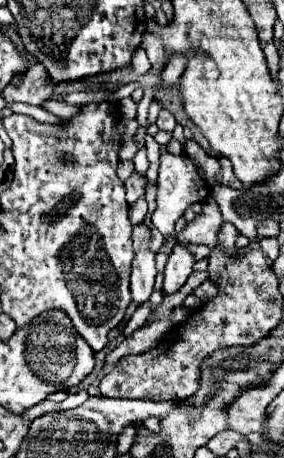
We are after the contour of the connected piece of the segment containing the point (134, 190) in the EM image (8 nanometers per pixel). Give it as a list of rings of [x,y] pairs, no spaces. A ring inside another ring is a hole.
[[[133,172],[133,176],[129,180],[125,180],[125,188],[127,188],[127,204],[133,204],[137,198],[141,198],[145,194],[145,178],[139,176],[137,172]]]

